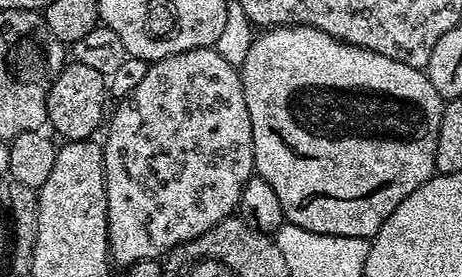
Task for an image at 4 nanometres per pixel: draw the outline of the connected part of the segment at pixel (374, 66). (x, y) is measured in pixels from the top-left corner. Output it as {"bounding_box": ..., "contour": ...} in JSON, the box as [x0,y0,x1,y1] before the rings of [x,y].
{"bounding_box":[240,26,444,240],"contour":[[[275,26],[255,37],[254,43],[248,48],[248,56],[244,56],[240,73],[244,104],[248,104],[248,116],[252,120],[254,173],[257,177],[268,180],[272,192],[276,192],[280,200],[280,208],[284,208],[284,216],[289,225],[308,228],[312,232],[328,236],[352,236],[369,240],[382,227],[384,220],[396,212],[398,205],[408,200],[408,196],[412,196],[420,184],[434,177],[434,153],[444,99],[436,92],[436,88],[432,88],[432,80],[428,80],[425,69],[400,64],[400,60],[380,56],[380,52],[341,42],[338,38],[328,36],[328,32],[320,32],[320,28],[315,26]]]}

